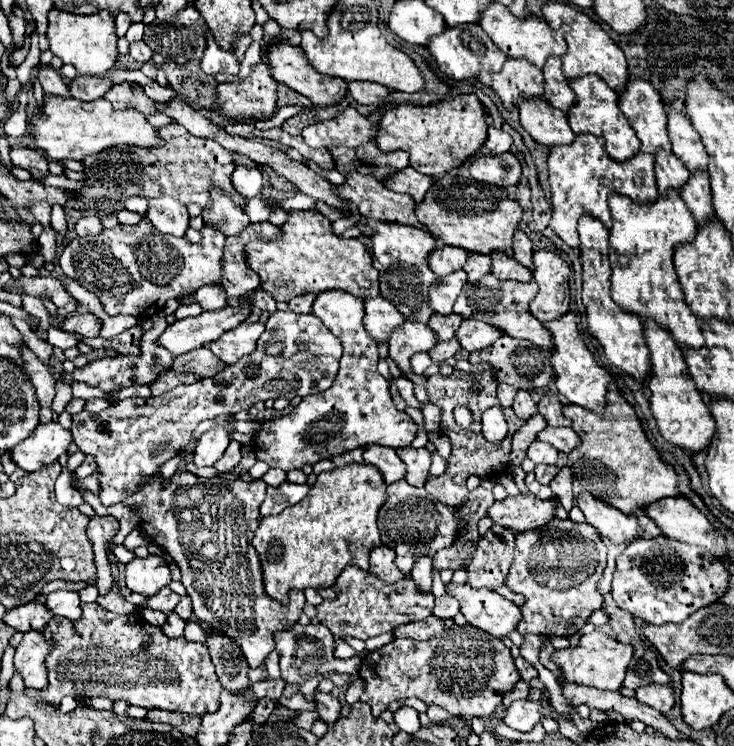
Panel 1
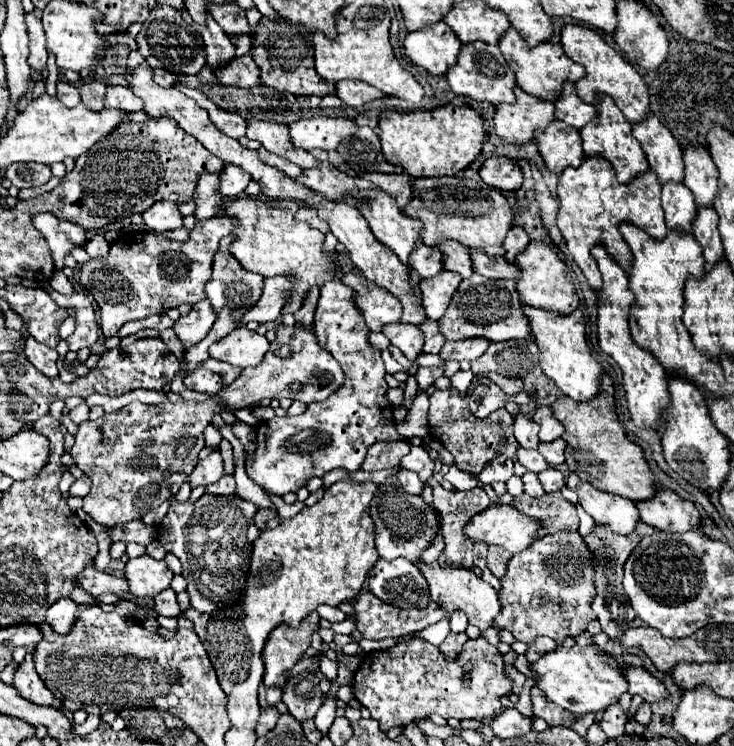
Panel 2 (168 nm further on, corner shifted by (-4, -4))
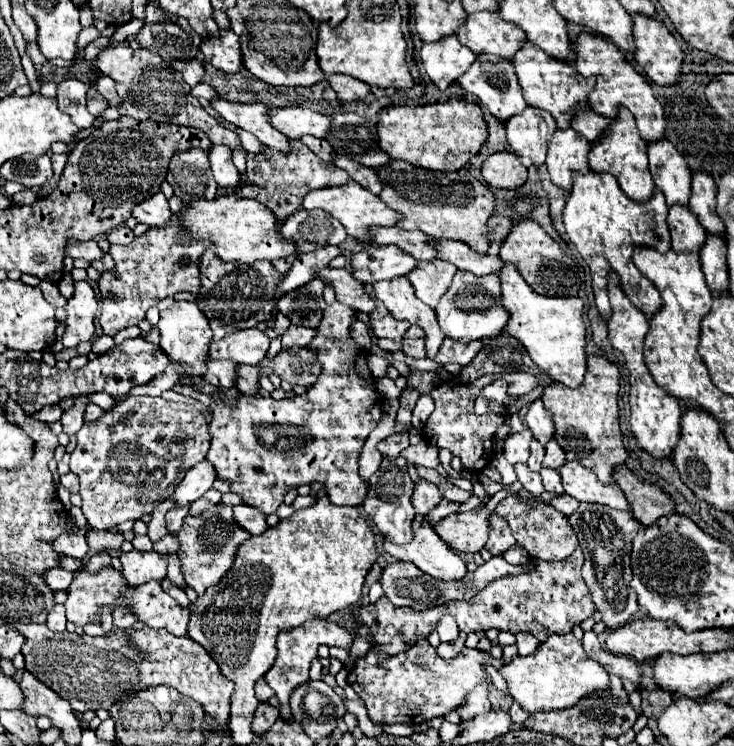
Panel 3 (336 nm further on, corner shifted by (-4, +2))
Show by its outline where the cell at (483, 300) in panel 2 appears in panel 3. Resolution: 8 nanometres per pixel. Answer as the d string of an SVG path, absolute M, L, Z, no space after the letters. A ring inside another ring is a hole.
M459 270L455 272L451 286L447 288L447 294L443 294L443 298L439 300L439 306L435 308L437 322L445 332L445 336L459 342L493 338L503 332L503 326L509 320L507 310L503 310L499 304L499 296L501 296L501 284L497 274L473 276L469 272Z

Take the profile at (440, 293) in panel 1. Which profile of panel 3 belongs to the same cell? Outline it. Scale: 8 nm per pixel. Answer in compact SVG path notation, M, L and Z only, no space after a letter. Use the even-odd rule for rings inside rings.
M431 260L431 262L417 262L415 270L407 274L407 280L411 280L411 286L415 288L415 294L421 302L435 308L445 294L447 286L453 280L453 274L457 272L455 266L443 260Z

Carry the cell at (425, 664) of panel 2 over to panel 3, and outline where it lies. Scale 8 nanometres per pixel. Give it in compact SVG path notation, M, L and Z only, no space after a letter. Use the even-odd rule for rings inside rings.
M419 640L413 648L397 656L369 650L349 670L347 680L365 702L373 724L421 724L459 708L477 684L489 680L489 674L481 664L489 658L489 652L463 648L453 660L443 660L427 640Z

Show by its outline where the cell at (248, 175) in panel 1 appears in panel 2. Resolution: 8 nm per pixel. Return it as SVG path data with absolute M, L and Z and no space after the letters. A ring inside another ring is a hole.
M225 164L225 170L219 174L219 178L221 178L221 192L227 198L243 196L247 184L251 182L251 176L247 176L247 172L235 168L233 164Z

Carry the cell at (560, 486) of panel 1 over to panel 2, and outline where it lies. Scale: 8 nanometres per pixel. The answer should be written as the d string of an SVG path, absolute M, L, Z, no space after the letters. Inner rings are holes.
M523 492L511 504L519 508L523 514L543 522L537 538L559 532L559 530L577 530L579 526L575 506L567 502L561 496L561 492L549 492L549 494L543 494L541 498L531 498Z

